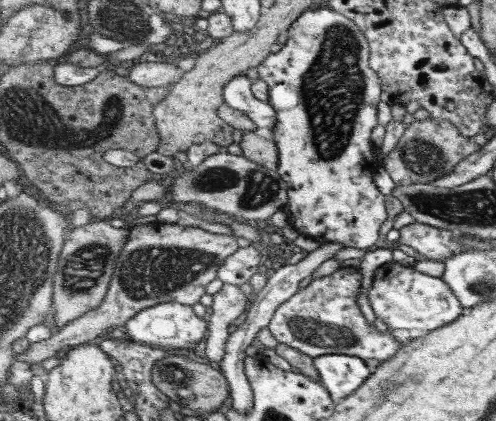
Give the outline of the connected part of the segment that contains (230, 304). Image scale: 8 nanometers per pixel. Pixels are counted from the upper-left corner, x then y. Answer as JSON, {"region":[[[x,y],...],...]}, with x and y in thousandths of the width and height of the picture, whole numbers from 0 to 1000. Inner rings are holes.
{"region":[[[450,675],[446,689],[429,703],[427,743],[421,755],[413,843],[425,865],[450,857],[454,822],[462,805],[462,774],[502,732],[502,708],[478,677]]]}

